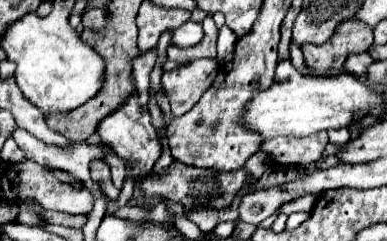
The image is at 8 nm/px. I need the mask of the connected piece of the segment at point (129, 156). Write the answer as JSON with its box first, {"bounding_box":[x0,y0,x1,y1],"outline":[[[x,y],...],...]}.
{"bounding_box":[98,93,162,215],"outline":[[[136,93],[126,101],[126,107],[120,107],[118,111],[114,111],[114,115],[108,115],[106,119],[102,119],[102,123],[98,125],[98,135],[100,135],[102,141],[106,141],[108,145],[114,147],[116,155],[126,163],[126,169],[128,169],[128,173],[124,177],[124,187],[122,187],[118,199],[108,202],[106,214],[114,215],[118,208],[127,206],[129,199],[133,195],[134,185],[136,185],[134,179],[150,175],[154,163],[162,155],[162,145],[160,145],[160,139],[156,135],[156,129],[150,123],[150,113],[140,111]]]}

